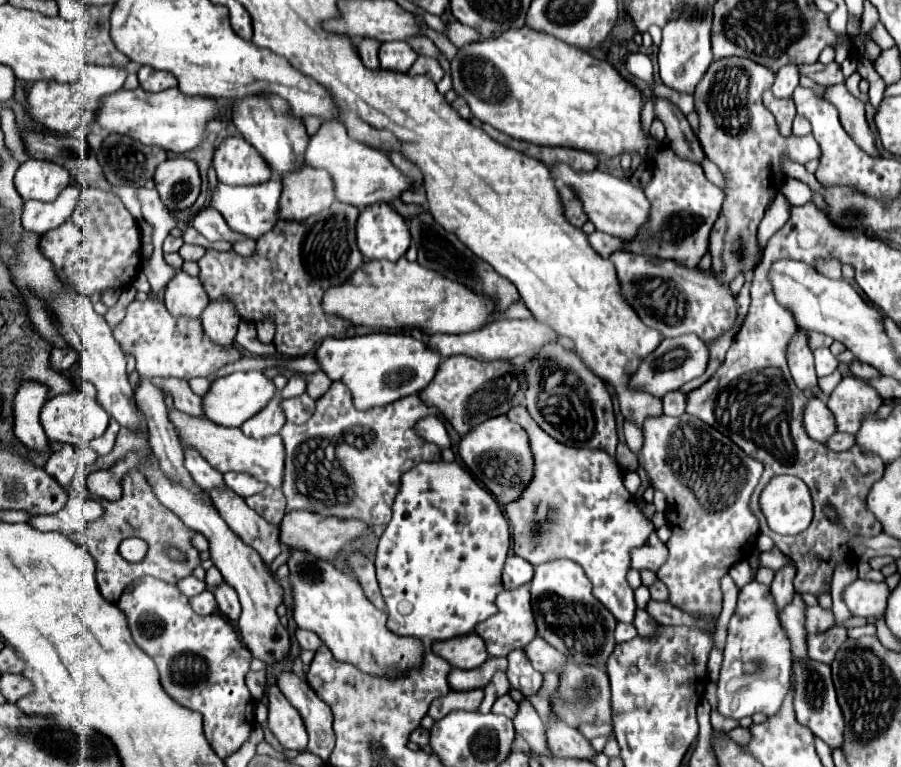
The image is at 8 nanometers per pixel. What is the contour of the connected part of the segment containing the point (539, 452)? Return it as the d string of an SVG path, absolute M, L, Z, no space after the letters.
M524 405L510 409L506 417L526 429L536 465L532 485L528 485L524 497L506 507L514 553L532 565L554 559L580 563L594 585L596 599L618 621L632 623L636 601L634 589L626 581L630 551L642 547L656 527L642 515L636 499L626 491L622 483L624 473L604 449L578 449L552 439L538 427Z

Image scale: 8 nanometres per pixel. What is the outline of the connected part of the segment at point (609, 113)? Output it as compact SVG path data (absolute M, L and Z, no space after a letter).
M530 27L508 29L498 37L488 37L484 41L462 47L450 65L454 89L468 101L472 115L514 139L530 141L534 145L582 149L592 155L604 155L608 159L624 153L652 157L654 151L660 149L660 143L642 131L642 91L626 81L612 63L596 59L590 53L572 47L548 33L540 33Z

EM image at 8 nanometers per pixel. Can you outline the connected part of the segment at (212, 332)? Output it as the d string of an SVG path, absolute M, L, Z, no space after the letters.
M226 295L212 299L202 313L204 331L208 333L208 337L212 341L216 341L218 345L224 345L224 347L234 343L238 323L240 323L240 317L236 313L236 307Z

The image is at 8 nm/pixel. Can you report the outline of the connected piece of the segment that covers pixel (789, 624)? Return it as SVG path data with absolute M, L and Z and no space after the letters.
M794 593L794 599L790 605L786 605L780 613L780 621L792 641L792 657L794 659L806 659L806 625L804 625L804 601L800 593Z

